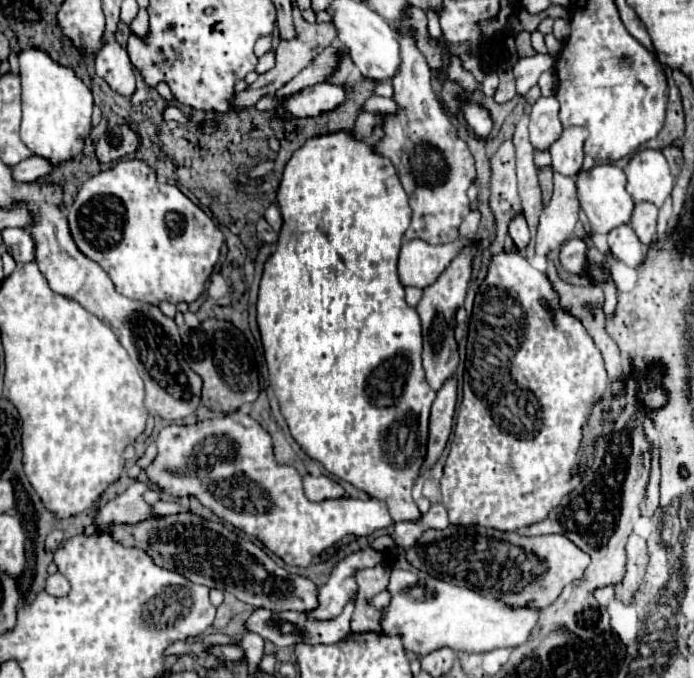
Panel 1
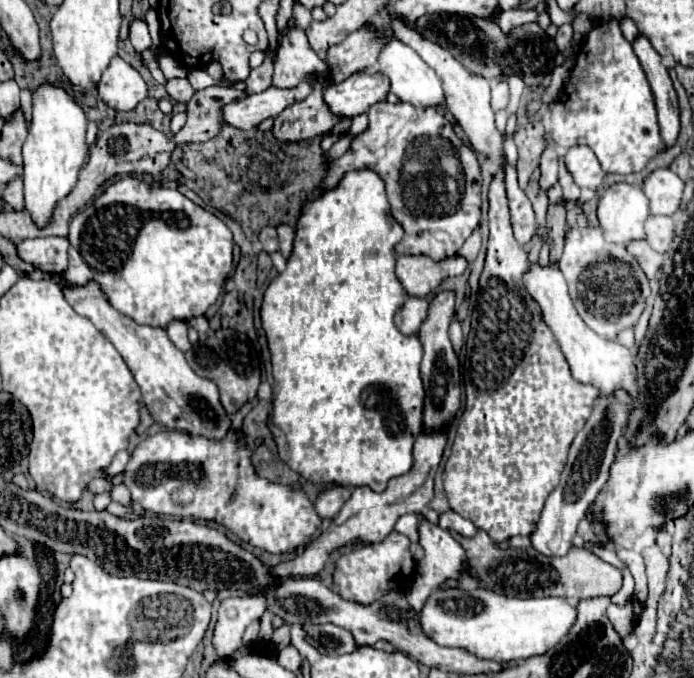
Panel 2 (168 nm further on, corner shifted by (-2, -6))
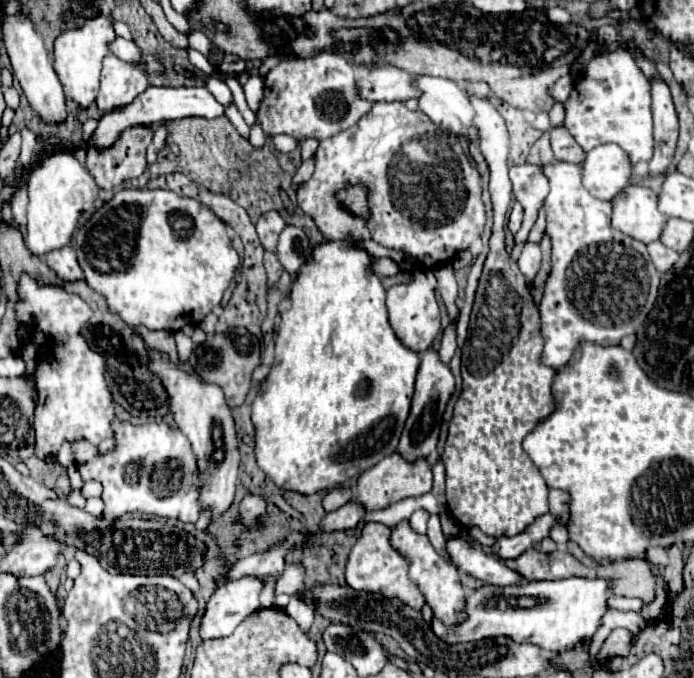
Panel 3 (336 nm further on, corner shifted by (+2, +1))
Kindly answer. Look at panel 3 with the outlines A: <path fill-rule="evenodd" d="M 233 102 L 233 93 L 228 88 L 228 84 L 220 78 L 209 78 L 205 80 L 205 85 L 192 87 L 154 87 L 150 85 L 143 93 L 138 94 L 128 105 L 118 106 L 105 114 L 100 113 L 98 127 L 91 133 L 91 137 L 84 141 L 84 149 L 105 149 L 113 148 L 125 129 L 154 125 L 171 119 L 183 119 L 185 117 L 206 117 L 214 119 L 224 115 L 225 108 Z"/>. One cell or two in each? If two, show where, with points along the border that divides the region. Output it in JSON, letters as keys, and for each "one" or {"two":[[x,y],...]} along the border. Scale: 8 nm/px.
{"A":{"two":[[205,85],[207,90],[224,108]]}}

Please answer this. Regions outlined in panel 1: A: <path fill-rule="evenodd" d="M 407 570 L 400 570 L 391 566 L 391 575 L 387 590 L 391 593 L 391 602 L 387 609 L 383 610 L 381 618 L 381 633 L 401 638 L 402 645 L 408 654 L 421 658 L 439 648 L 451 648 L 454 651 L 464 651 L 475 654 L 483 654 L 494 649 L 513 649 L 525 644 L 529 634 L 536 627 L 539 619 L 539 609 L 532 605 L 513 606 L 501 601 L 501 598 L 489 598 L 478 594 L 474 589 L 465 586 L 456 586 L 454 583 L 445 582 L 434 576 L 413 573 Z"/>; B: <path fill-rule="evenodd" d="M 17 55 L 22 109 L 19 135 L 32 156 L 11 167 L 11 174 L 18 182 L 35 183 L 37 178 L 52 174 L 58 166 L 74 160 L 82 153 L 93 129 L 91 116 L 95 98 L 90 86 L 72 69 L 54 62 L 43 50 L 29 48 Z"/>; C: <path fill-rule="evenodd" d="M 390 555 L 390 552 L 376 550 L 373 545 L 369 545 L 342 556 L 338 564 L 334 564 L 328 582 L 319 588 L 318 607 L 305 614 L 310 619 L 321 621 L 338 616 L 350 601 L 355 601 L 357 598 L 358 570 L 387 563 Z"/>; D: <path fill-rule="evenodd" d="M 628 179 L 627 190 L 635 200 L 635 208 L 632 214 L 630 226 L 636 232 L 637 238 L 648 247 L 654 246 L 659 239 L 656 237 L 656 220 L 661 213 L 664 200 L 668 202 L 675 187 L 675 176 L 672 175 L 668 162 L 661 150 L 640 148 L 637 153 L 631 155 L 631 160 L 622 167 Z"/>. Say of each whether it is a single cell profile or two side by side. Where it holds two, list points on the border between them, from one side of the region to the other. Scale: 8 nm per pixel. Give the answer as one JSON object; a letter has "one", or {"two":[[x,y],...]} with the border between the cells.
{"A":"one","B":{"two":[[32,155],[35,154],[46,158],[57,166]]},"C":"one","D":{"two":[[635,203],[638,201],[648,201],[660,210]]}}

